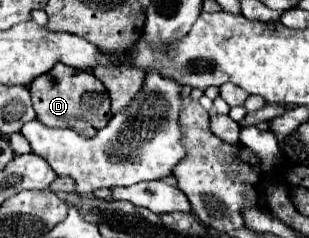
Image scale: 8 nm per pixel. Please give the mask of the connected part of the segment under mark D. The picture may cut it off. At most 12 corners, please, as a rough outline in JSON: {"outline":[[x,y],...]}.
{"outline":[[58,64],[30,84],[36,118],[92,138],[110,98],[88,70]]}

